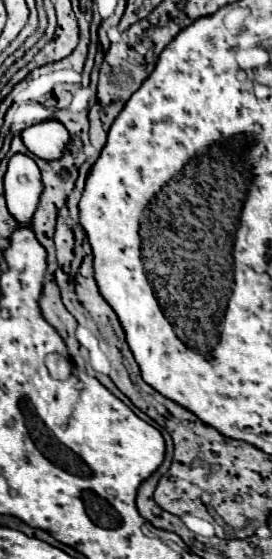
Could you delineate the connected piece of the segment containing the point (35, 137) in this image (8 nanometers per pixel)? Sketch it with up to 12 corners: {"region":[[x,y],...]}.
{"region":[[57,120],[23,130],[31,154],[47,162],[59,160],[69,132]]}

